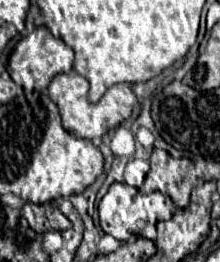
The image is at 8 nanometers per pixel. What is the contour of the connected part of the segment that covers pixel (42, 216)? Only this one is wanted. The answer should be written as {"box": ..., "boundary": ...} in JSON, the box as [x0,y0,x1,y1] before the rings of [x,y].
{"box":[21,202,71,234],"boundary":[[[26,202],[21,214],[27,220],[30,228],[39,234],[45,231],[65,231],[71,227],[71,221],[53,203],[33,205]]]}

